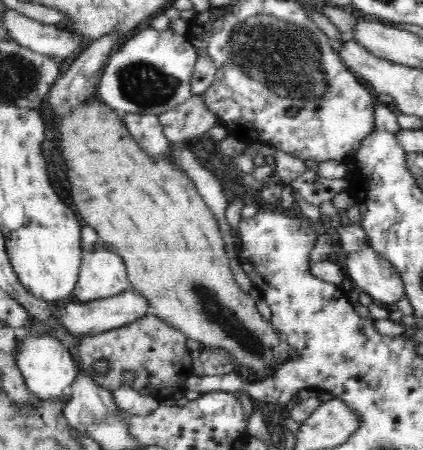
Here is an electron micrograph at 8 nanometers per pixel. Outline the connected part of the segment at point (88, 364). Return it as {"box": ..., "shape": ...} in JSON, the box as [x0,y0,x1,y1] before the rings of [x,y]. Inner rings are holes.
{"box":[76,312,194,401],"shape":[[[148,312],[143,318],[95,335],[84,335],[76,344],[78,361],[96,381],[96,385],[108,391],[115,391],[123,386],[124,372],[134,372],[133,389],[142,395],[154,397],[158,401],[176,398],[186,391],[186,381],[191,374],[194,354],[186,349],[188,337],[182,331],[169,326],[160,318]],[[98,360],[108,363],[109,371],[105,375],[96,375],[92,364]]]}

